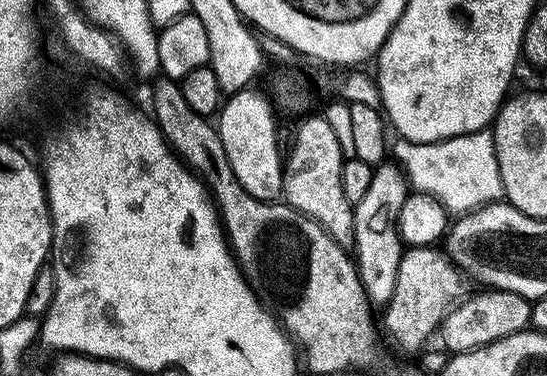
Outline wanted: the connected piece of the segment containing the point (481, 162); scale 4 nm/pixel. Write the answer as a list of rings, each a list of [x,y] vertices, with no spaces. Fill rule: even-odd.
[[[491,131],[450,138],[434,145],[416,145],[400,140],[392,148],[395,161],[405,171],[411,187],[437,199],[454,216],[465,216],[483,206],[494,205],[503,199],[503,178],[495,155],[495,140]]]

